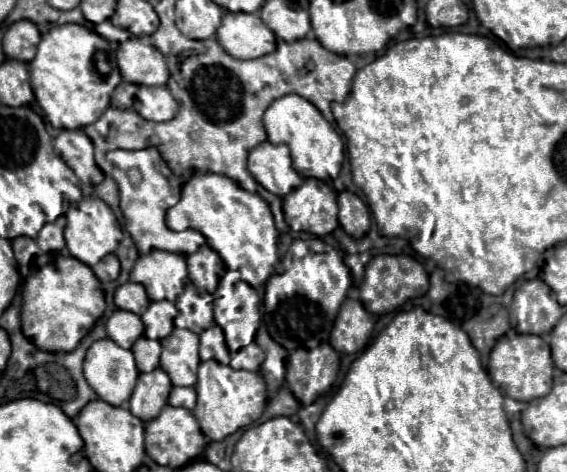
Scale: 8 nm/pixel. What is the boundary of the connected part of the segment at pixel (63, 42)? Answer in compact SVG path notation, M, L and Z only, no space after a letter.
M56 25L48 33L42 35L34 61L28 63L30 71L30 85L38 105L41 107L44 118L56 129L82 129L94 123L110 105L110 95L114 87L120 83L120 71L116 65L116 55L110 49L108 41L102 39L92 29L84 25Z

